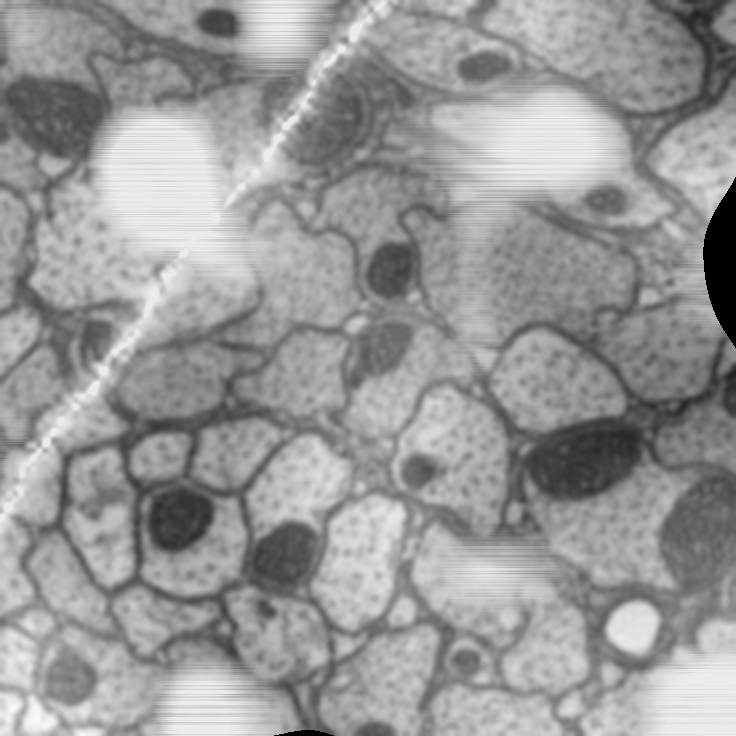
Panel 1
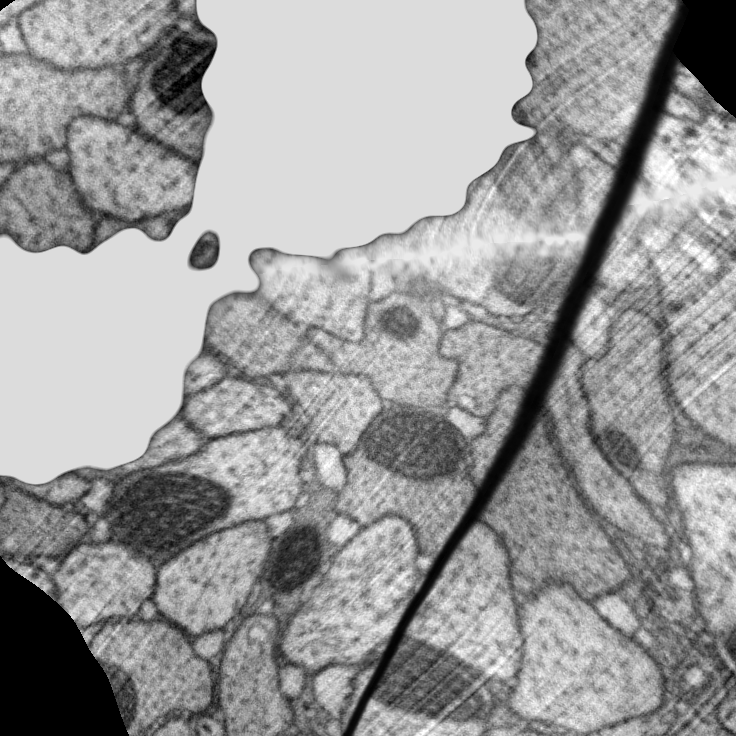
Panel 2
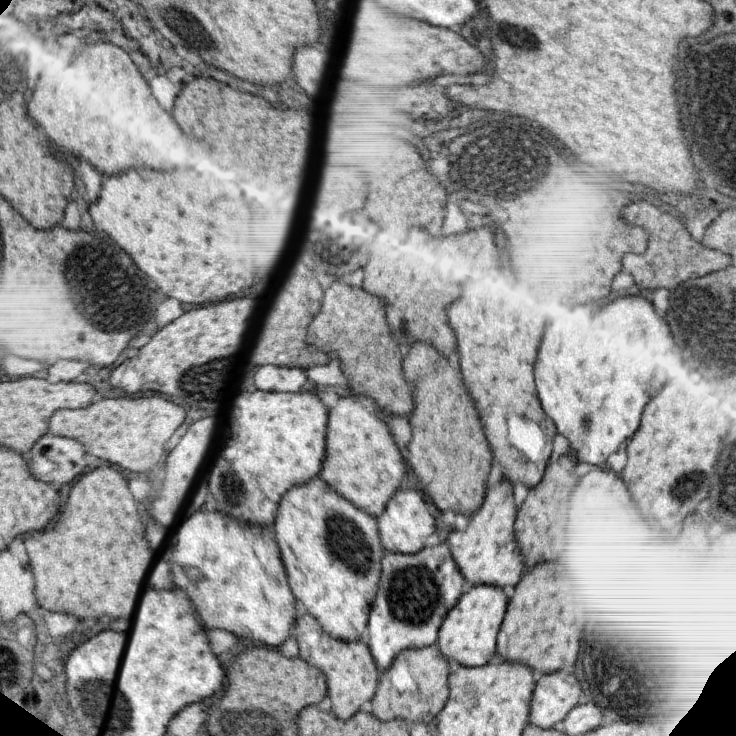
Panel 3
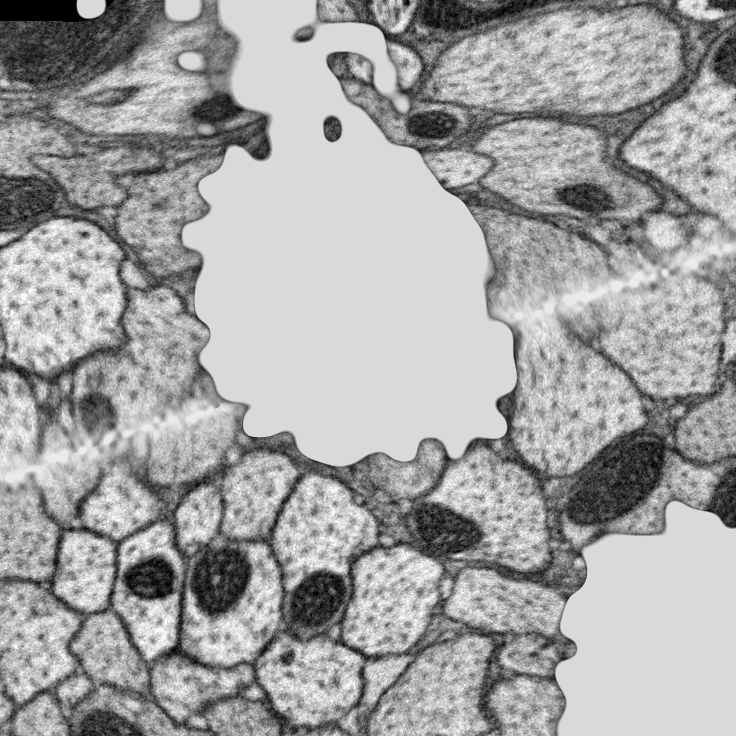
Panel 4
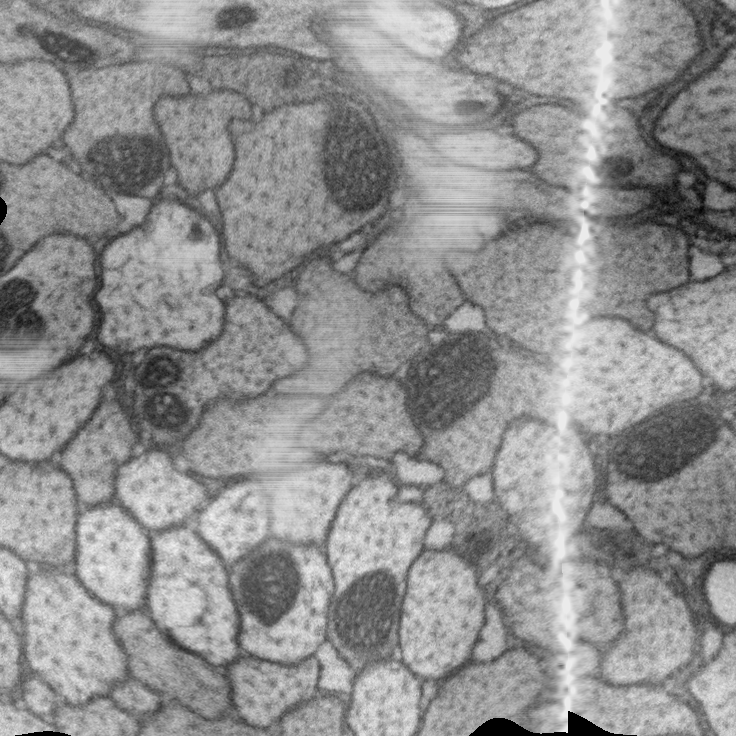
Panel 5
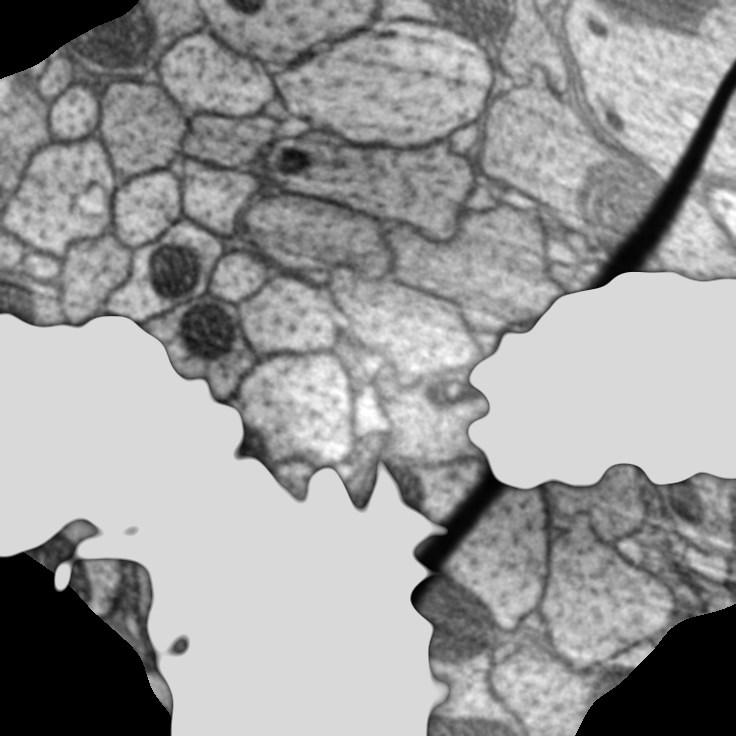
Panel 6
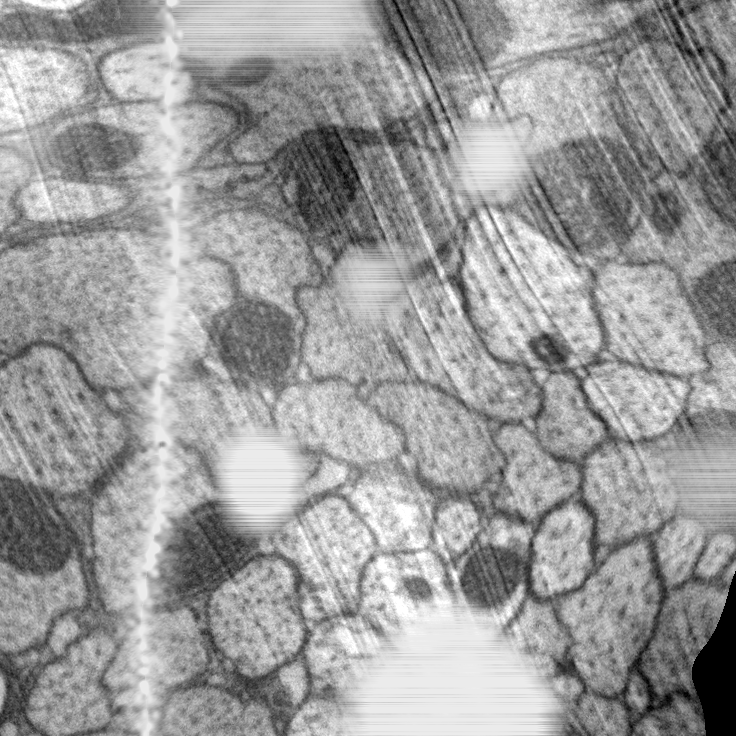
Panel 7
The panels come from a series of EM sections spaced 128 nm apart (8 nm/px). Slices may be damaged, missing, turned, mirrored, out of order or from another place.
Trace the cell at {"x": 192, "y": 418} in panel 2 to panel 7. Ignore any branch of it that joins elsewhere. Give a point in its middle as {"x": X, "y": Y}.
{"x": 399, "y": 512}

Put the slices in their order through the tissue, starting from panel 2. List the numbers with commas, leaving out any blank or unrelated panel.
2, 5, 1, 4, 6, 3, 7

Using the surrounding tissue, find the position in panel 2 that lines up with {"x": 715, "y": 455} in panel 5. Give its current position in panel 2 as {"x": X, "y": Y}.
{"x": 452, "y": 723}

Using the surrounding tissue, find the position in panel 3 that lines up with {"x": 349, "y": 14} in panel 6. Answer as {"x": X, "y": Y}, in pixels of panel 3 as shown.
{"x": 666, "y": 411}

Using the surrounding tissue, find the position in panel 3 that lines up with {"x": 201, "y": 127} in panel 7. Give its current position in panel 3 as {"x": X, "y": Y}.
{"x": 424, "y": 45}

